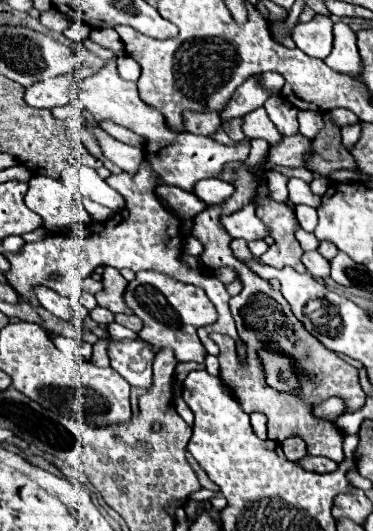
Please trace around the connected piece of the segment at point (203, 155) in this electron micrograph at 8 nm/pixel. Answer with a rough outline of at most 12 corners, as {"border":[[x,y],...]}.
{"border":[[116,58],[82,80],[96,122],[136,132],[166,186],[196,182],[246,160],[246,140],[224,146],[168,128],[162,112],[120,78]]}

